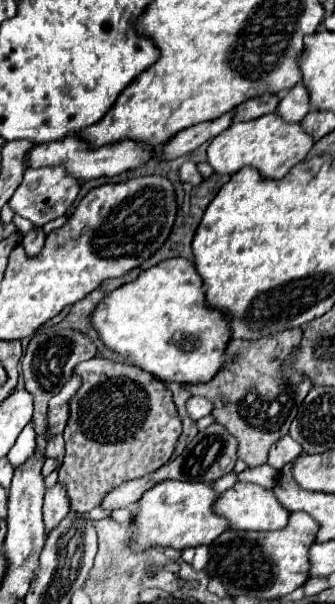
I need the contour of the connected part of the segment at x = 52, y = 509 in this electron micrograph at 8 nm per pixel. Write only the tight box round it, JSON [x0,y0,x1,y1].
[44,485,68,535]

